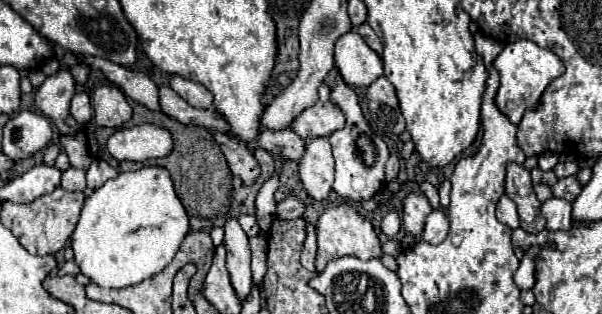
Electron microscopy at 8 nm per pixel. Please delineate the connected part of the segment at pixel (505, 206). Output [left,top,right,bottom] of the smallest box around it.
[497,195,519,229]

